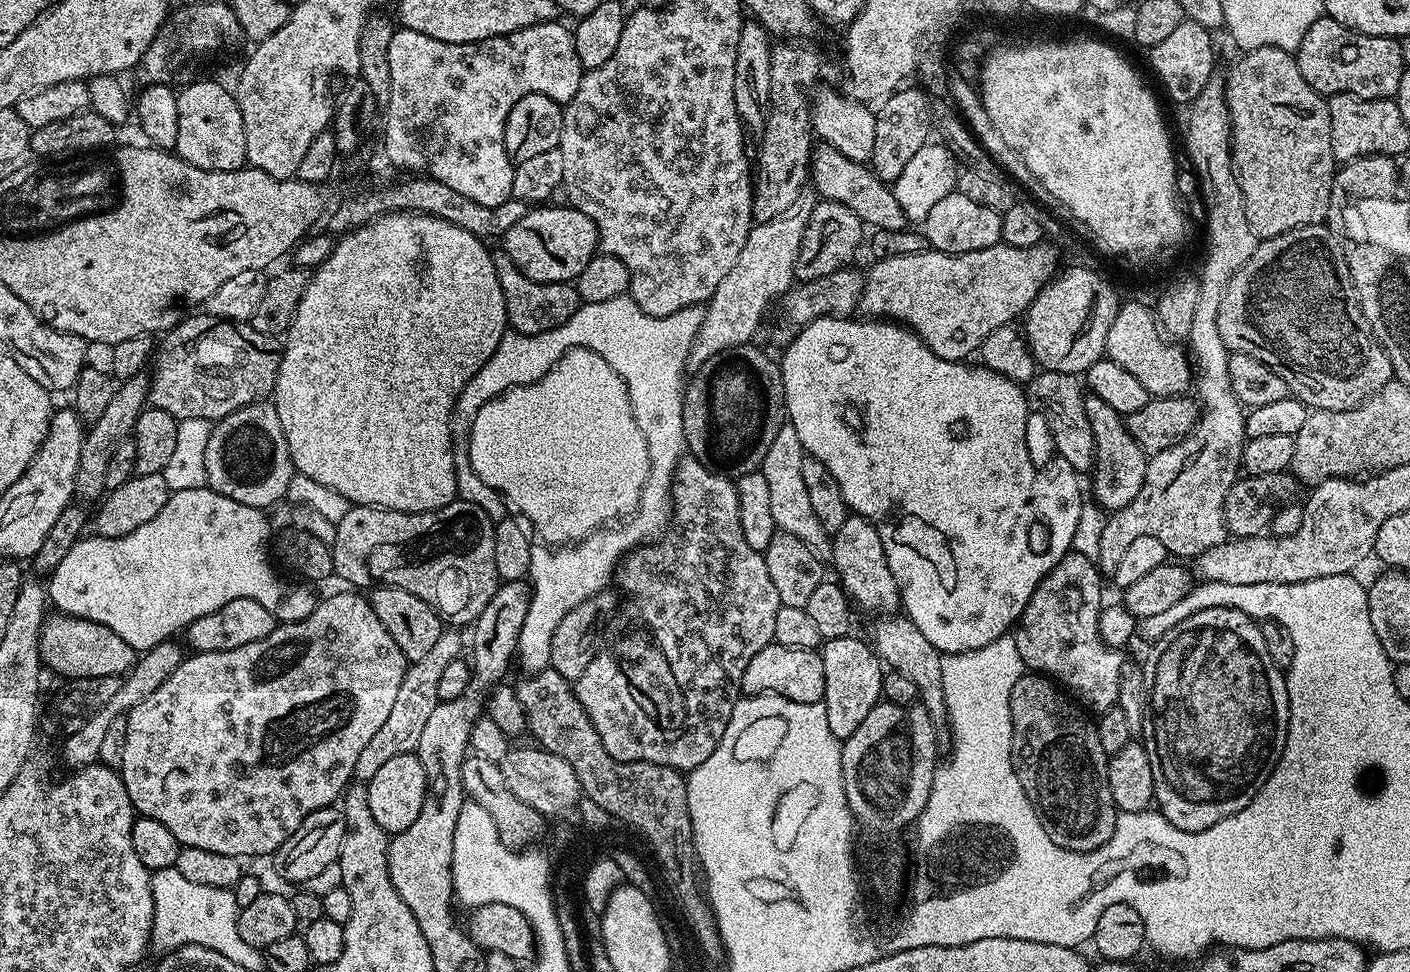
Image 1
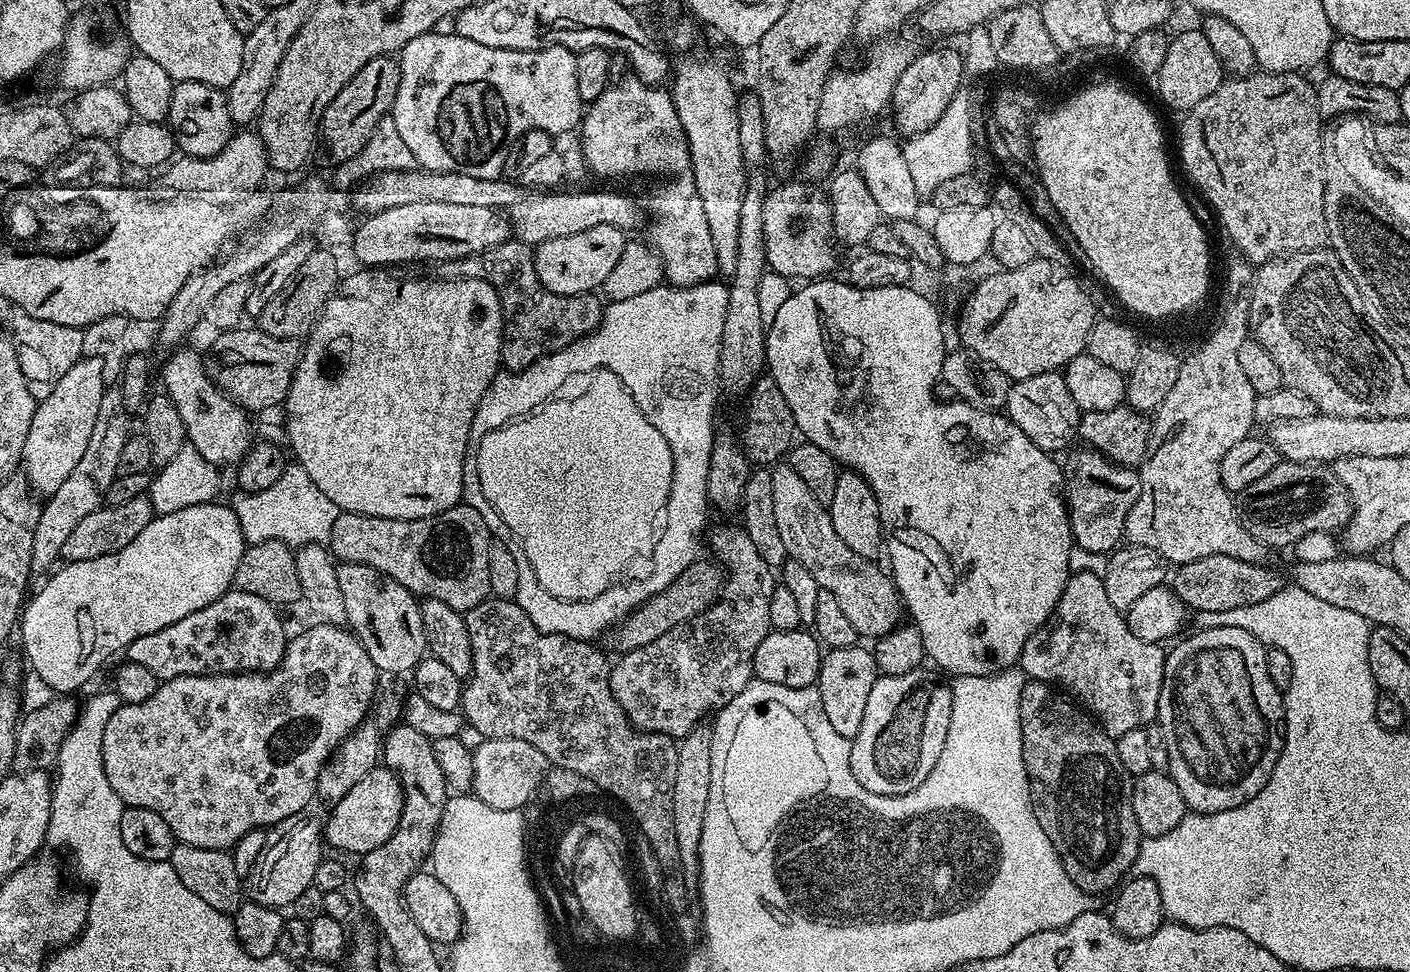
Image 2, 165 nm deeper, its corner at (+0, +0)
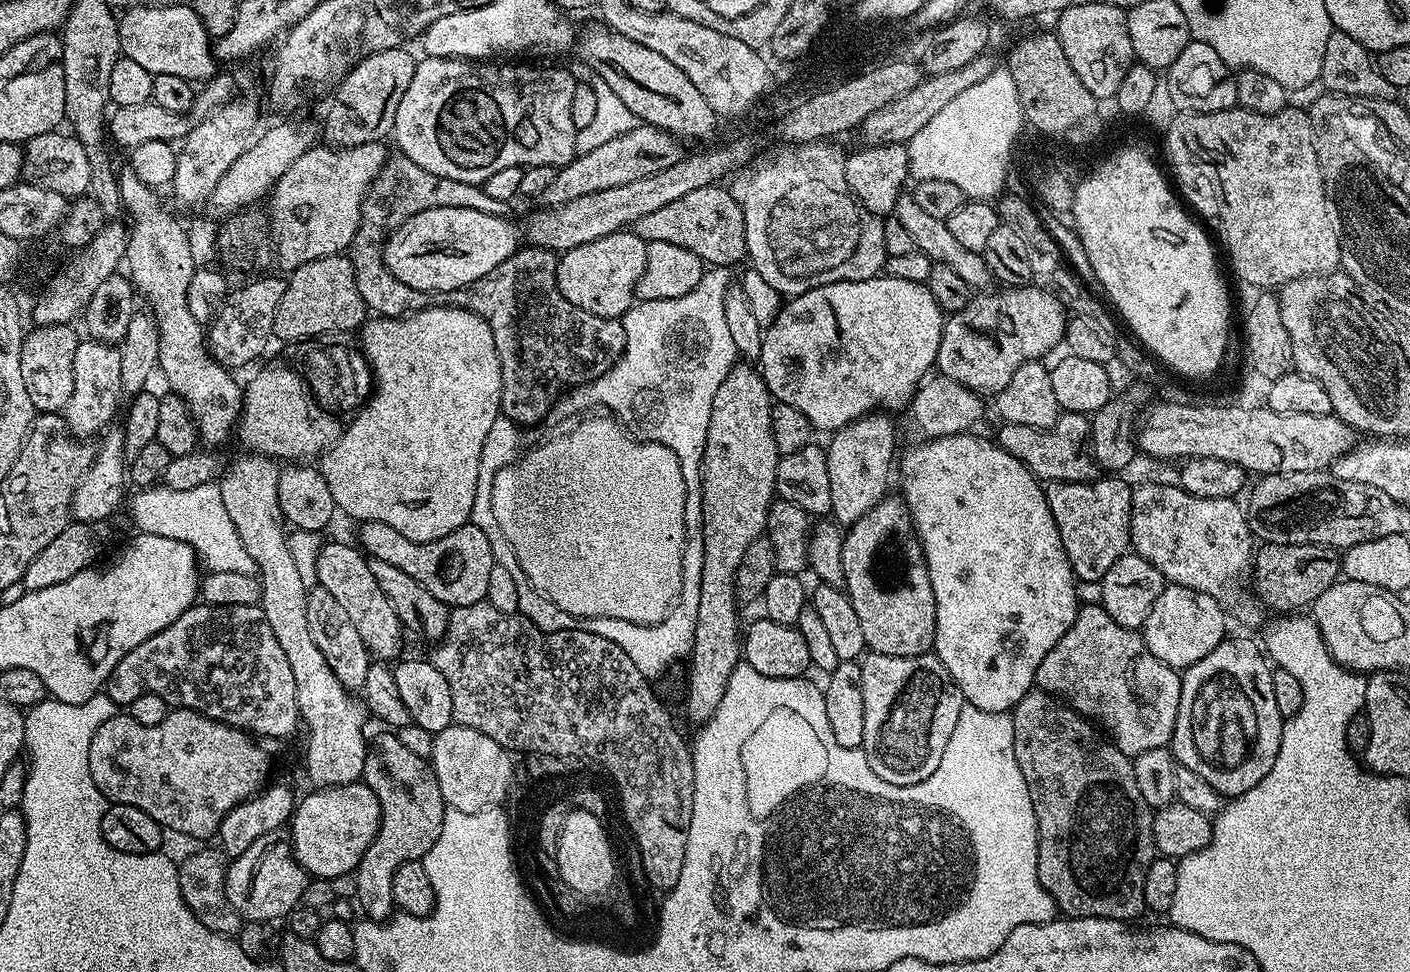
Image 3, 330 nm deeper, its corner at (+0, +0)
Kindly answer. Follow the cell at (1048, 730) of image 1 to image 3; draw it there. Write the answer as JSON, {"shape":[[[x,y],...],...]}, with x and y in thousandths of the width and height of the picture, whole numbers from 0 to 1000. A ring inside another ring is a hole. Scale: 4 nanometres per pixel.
{"shape":[[[733,710],[728,712],[718,729],[719,743],[719,780],[722,780],[722,792],[725,792],[725,800],[728,800],[728,813],[730,813],[730,825],[733,829],[735,838],[735,853],[736,854],[736,903],[741,918],[744,918],[750,935],[755,943],[772,942],[773,944],[787,944],[803,949],[805,942],[812,941],[811,913],[813,912],[813,895],[816,895],[817,886],[821,884],[821,878],[818,858],[817,857],[817,841],[818,833],[810,821],[807,813],[807,803],[804,800],[804,788],[801,778],[796,776],[789,767],[789,762],[784,759],[770,738],[758,728],[757,724],[744,716],[742,712]]]}

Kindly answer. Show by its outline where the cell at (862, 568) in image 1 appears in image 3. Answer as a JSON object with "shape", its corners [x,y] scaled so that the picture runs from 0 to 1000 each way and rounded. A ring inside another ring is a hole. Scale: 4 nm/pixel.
{"shape":[[[619,422],[615,428],[603,434],[599,440],[589,445],[587,466],[589,484],[589,534],[594,540],[601,541],[609,537],[623,516],[630,509],[630,489],[634,486],[633,468],[635,465],[635,436],[632,427]]]}

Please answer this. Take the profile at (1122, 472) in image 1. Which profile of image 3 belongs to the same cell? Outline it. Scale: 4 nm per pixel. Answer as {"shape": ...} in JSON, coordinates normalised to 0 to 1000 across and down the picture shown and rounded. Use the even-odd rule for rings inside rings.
{"shape":[[[797,492],[780,493],[775,493],[771,498],[748,494],[740,502],[745,529],[748,529],[750,549],[753,549],[753,562],[760,591],[764,598],[769,600],[770,597],[774,603],[779,602],[784,586],[787,586],[787,582],[790,582],[790,578],[801,567],[803,558],[801,529],[804,499],[794,494]]]}

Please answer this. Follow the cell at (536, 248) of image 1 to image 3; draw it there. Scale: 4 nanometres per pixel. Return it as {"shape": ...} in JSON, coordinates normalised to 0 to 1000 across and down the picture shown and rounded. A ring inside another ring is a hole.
{"shape":[[[443,237],[396,260],[394,289],[399,307],[410,315],[410,319],[418,319],[418,323],[422,325],[433,329],[442,326],[450,312],[451,287],[457,277],[459,256],[459,250],[455,243],[452,243],[450,238]]]}

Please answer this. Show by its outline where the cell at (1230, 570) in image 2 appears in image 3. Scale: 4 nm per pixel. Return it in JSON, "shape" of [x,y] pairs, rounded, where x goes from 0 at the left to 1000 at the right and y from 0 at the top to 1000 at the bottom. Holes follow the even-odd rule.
{"shape":[[[899,560],[891,567],[889,574],[889,609],[891,616],[906,632],[916,632],[933,622],[933,616],[951,592],[951,573],[947,564],[939,564],[936,560]]]}

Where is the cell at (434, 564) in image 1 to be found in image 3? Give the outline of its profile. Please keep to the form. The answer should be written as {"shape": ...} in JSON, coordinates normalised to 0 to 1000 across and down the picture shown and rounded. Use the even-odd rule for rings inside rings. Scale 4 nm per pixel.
{"shape":[[[259,535],[255,543],[254,563],[259,573],[274,578],[276,582],[291,591],[294,599],[302,603],[302,607],[305,607],[305,611],[314,621],[324,626],[340,621],[344,616],[350,577],[348,557],[339,540],[334,537],[328,539],[322,545],[322,549],[316,549],[316,553],[311,553],[308,558],[291,558],[288,549],[282,549],[282,545],[279,545],[279,541],[274,541],[274,537]]]}

